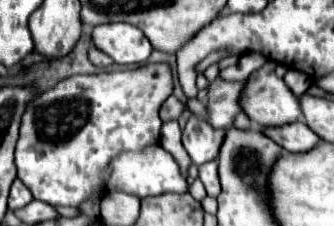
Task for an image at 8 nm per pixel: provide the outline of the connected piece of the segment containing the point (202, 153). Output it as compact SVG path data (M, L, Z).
M190 116L182 132L182 144L190 154L192 162L200 166L218 156L218 148L222 146L224 134L226 134L224 130L206 124L206 120L198 120L196 116Z

